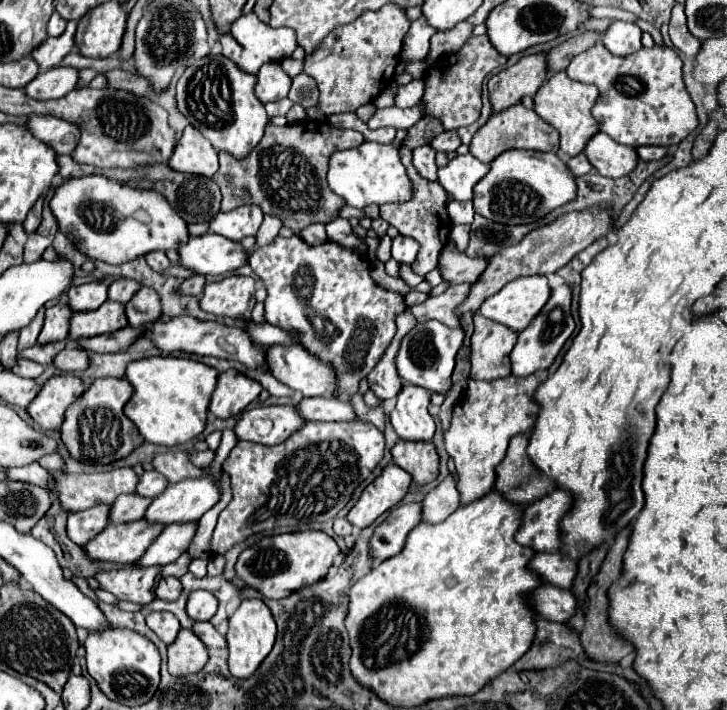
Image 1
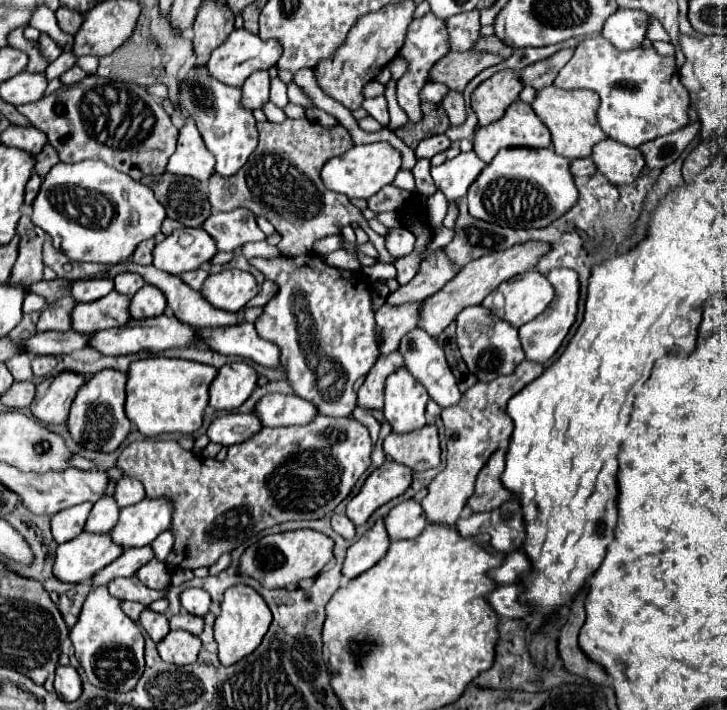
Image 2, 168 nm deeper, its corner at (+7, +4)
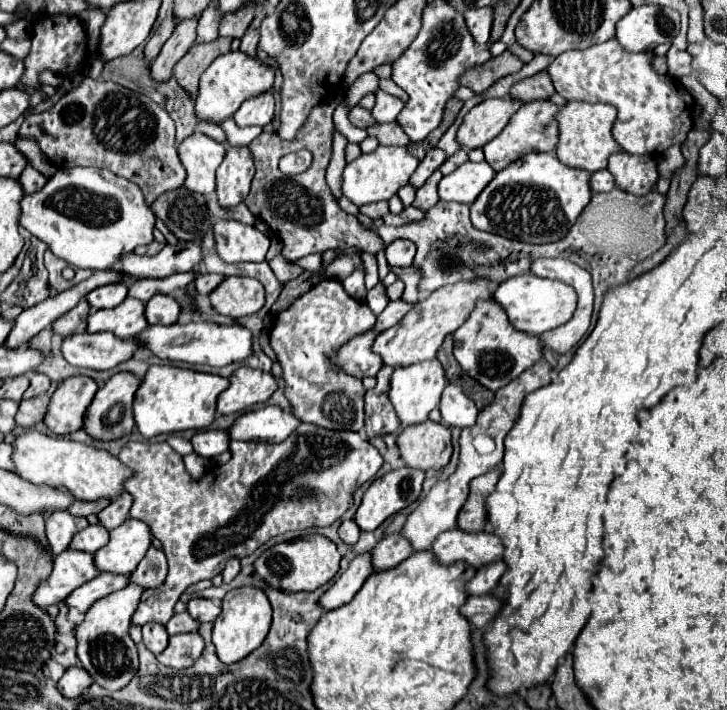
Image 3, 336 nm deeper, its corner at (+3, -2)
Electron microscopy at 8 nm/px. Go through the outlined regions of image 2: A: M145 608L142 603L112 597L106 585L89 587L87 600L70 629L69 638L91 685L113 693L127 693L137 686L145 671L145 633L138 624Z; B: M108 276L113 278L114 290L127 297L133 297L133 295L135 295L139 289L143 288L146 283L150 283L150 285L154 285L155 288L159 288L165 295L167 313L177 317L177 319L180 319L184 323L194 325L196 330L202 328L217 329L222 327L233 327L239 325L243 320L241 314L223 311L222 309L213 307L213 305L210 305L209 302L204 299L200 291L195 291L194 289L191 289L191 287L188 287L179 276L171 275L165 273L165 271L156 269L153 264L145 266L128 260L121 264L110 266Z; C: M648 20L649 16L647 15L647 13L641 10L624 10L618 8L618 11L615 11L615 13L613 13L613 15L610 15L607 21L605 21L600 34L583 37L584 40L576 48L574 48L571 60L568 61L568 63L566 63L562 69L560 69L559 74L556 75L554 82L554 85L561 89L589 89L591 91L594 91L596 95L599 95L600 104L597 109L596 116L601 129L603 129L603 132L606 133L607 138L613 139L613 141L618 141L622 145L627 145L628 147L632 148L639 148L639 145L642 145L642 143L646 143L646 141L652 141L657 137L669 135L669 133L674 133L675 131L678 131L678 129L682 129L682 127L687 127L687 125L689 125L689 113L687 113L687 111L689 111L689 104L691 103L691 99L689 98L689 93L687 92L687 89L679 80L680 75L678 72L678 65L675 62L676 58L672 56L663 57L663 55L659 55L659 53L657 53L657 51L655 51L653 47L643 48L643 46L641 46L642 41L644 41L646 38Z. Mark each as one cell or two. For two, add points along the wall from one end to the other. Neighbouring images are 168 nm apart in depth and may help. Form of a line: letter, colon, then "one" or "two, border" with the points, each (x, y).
A: two, border (120, 600), (120, 608), (133, 621), (137, 622)
B: two, border (113, 278), (119, 272), (132, 271), (136, 272), (146, 282)
C: two, border (599, 34), (618, 50), (627, 50), (640, 46)

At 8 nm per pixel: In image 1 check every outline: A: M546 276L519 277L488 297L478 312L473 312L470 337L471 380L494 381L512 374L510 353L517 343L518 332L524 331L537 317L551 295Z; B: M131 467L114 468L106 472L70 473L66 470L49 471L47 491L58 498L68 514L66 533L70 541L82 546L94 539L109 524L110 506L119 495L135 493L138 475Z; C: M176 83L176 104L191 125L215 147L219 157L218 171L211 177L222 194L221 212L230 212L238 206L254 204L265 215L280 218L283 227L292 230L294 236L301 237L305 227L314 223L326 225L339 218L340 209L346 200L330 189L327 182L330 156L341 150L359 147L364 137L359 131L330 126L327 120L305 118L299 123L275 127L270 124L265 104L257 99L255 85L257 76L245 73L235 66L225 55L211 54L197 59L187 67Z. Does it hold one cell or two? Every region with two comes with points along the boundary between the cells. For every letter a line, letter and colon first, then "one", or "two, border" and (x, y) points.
A: two, border (477, 312), (501, 324), (505, 324), (517, 332)
B: two, border (109, 506), (99, 504), (84, 510), (76, 510), (69, 514)
C: two, border (269, 122), (265, 126), (260, 140), (243, 158), (234, 158), (224, 150), (218, 152)

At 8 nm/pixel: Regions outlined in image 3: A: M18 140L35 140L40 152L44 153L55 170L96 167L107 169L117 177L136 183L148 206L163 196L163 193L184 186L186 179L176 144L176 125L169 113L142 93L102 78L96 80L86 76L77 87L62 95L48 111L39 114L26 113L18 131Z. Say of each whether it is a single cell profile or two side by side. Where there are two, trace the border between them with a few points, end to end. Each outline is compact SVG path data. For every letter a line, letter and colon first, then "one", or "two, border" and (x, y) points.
A: one

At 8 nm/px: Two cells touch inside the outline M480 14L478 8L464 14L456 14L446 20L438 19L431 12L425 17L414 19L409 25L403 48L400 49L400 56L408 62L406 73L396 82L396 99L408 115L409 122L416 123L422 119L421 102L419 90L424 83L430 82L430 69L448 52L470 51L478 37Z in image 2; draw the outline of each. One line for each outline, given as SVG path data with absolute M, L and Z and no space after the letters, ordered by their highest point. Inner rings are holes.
M478 8L464 14L456 14L444 20L445 30L448 36L449 52L470 51L478 37L480 14Z
M431 12L425 17L414 19L409 25L403 48L400 49L400 56L408 62L406 73L396 82L396 99L408 115L409 122L416 123L422 119L421 102L419 90L424 83L430 82L430 69L445 54L449 52L449 42L444 26L444 20L438 19Z

